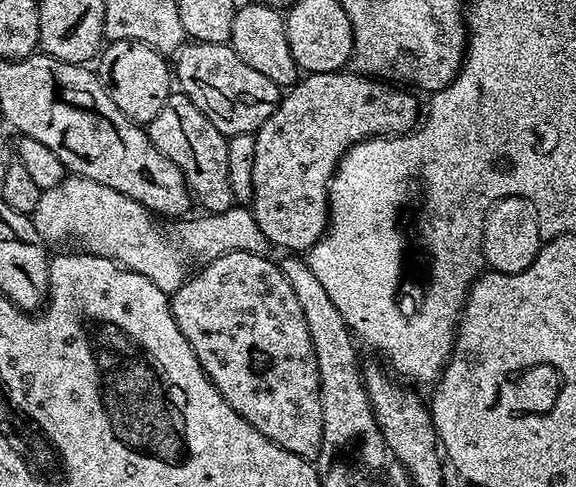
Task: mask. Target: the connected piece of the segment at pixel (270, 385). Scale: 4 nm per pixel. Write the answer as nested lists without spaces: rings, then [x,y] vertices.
[[[246,252],[214,258],[195,274],[189,275],[184,285],[171,294],[172,317],[174,322],[178,322],[178,330],[186,334],[186,342],[190,342],[202,370],[218,394],[230,402],[232,409],[246,418],[258,434],[270,438],[270,442],[290,450],[290,454],[298,454],[304,460],[315,461],[322,446],[318,358],[294,289],[290,282],[286,282],[286,274],[279,263],[270,259],[267,255]]]

